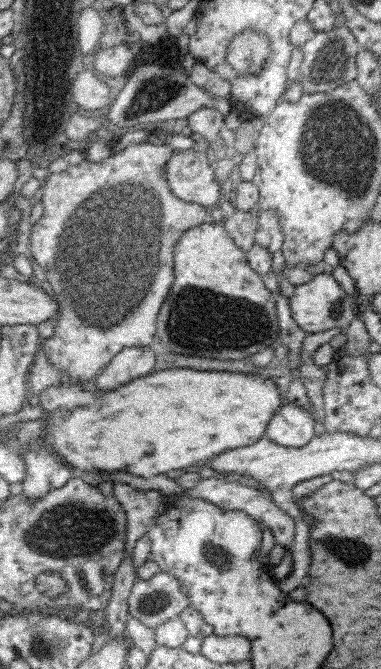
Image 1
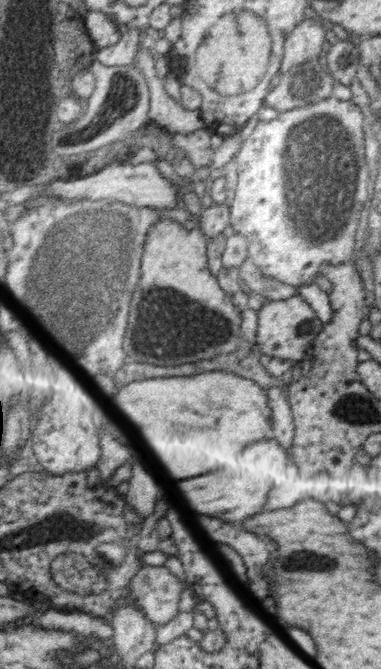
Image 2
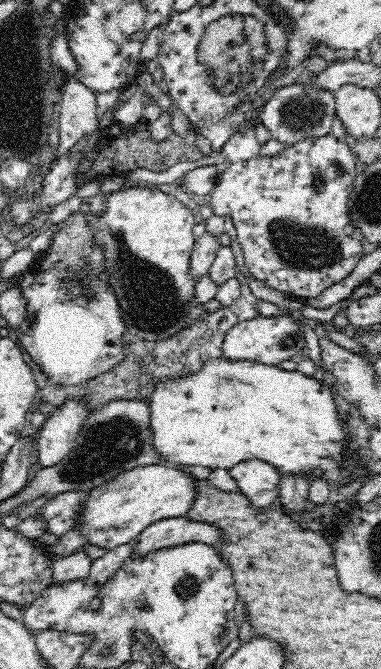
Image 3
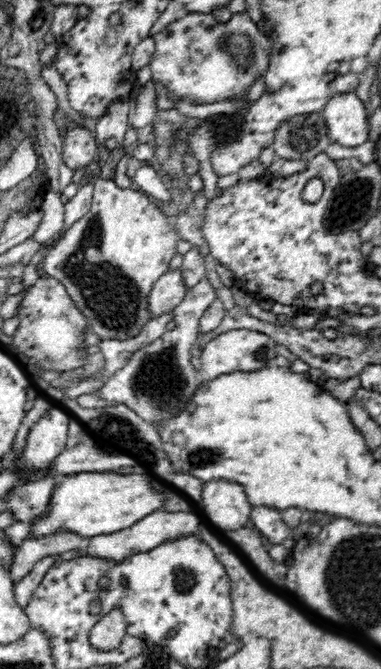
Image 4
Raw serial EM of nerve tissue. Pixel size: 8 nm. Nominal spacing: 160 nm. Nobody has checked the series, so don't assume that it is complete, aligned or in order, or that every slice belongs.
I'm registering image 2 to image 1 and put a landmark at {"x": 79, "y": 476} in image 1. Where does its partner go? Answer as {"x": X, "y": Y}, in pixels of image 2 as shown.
{"x": 103, "y": 461}

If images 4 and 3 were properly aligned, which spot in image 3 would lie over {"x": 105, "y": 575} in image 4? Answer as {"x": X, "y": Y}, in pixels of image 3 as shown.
{"x": 98, "y": 595}

